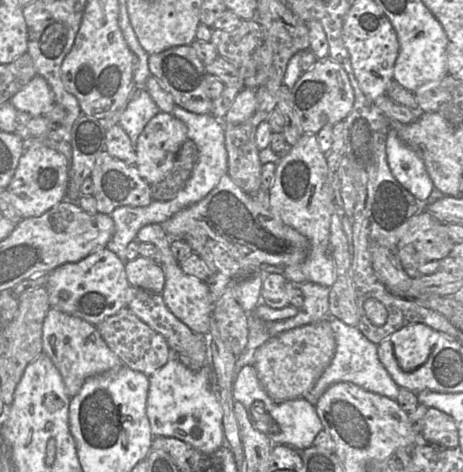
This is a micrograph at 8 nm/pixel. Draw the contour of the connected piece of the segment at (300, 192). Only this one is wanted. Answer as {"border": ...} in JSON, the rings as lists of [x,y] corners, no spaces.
{"border":[[[303,133],[277,165],[275,174],[275,181],[268,190],[268,206],[285,224],[306,236],[311,244],[306,260],[296,265],[285,266],[284,276],[292,283],[313,282],[331,287],[336,280],[336,266],[331,255],[329,235],[336,204],[334,193],[329,187],[327,159],[320,149],[316,135]]]}

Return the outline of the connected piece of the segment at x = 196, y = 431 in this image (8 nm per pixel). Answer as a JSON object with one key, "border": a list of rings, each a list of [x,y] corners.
{"border":[[[170,358],[149,376],[146,411],[154,436],[180,439],[204,454],[211,454],[225,445],[223,409],[212,390],[208,365],[193,371],[177,358]]]}

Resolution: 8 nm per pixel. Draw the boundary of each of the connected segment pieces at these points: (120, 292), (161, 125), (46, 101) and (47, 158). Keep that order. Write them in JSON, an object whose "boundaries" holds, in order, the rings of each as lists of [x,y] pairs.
{"boundaries":[[[[108,248],[99,249],[78,262],[63,264],[49,273],[45,288],[50,307],[94,326],[126,307],[130,284],[125,265]]],[[[158,113],[146,124],[134,147],[139,175],[149,185],[162,181],[186,140],[187,126],[183,121],[171,113]]],[[[37,74],[9,102],[16,109],[27,112],[32,117],[41,116],[52,103],[55,103],[48,83]]],[[[32,147],[25,150],[7,186],[10,201],[21,218],[37,217],[48,211],[67,194],[68,161],[60,152],[46,147]]]]}

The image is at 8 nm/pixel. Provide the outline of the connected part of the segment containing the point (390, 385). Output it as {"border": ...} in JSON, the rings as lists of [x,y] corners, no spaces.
{"border":[[[330,315],[327,316],[326,320],[329,321],[335,336],[335,354],[328,367],[303,398],[315,406],[318,399],[329,386],[337,382],[351,382],[368,391],[396,400],[400,387],[379,360],[377,345],[367,339],[355,326],[349,326]]]}

